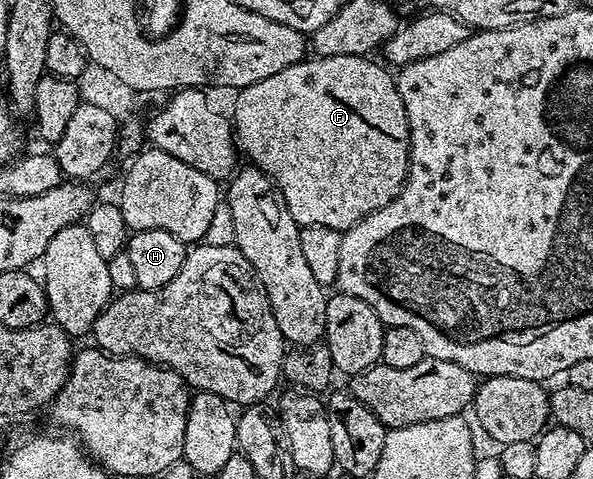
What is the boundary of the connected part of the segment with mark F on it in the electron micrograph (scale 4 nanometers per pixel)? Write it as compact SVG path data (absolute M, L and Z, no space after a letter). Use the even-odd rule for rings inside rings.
M333 55L332 57L312 56L285 67L285 71L277 71L277 75L269 75L269 79L261 79L249 87L238 90L235 97L235 117L233 116L233 132L237 138L240 150L247 152L247 157L252 166L260 169L270 177L272 183L278 187L279 193L285 199L285 207L289 207L289 215L302 227L316 225L317 227L333 227L340 231L352 229L357 222L365 219L373 211L385 207L401 191L407 178L407 165L411 140L409 139L409 119L405 115L405 103L401 103L399 86L396 78L386 73L378 60L370 56L358 57L357 55Z

